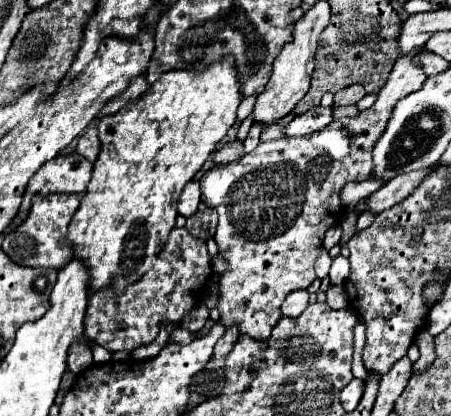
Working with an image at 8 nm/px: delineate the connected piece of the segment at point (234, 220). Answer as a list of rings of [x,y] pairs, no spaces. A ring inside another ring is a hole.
[[[424,46],[400,56],[390,72],[388,82],[378,94],[378,100],[372,108],[364,110],[356,118],[338,118],[328,124],[324,130],[316,134],[308,134],[304,138],[280,138],[272,142],[258,144],[250,154],[240,158],[238,162],[214,166],[212,170],[204,172],[200,186],[202,186],[202,200],[216,208],[220,220],[216,228],[216,244],[220,248],[220,256],[228,262],[228,268],[220,274],[218,284],[218,312],[220,320],[226,328],[238,326],[240,334],[248,334],[250,338],[264,340],[282,318],[280,306],[284,298],[300,288],[308,288],[316,280],[316,258],[318,250],[322,248],[322,240],[328,228],[340,224],[344,210],[340,192],[348,182],[362,182],[372,176],[372,146],[376,146],[376,138],[386,130],[388,118],[392,114],[392,106],[396,102],[424,86],[424,70],[412,62],[416,54],[426,52]]]

